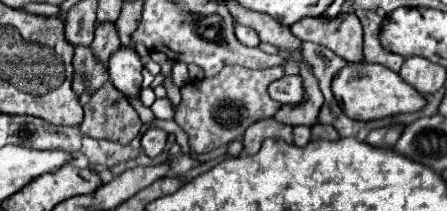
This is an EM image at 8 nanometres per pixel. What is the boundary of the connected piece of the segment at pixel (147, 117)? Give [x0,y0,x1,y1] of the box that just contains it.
[128,97,155,124]

